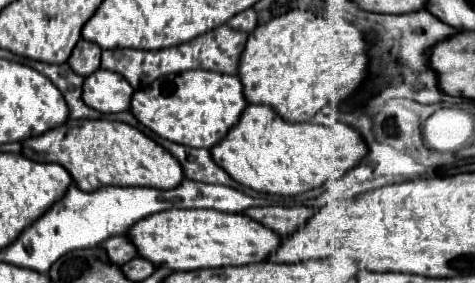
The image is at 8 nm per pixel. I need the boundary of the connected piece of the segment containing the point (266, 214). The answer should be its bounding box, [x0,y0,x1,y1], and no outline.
[242,207,314,237]

